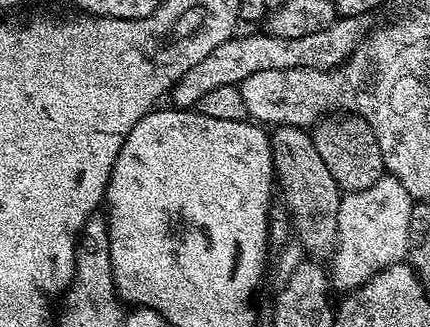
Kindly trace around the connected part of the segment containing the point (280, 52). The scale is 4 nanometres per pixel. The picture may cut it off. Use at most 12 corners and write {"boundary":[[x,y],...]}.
{"boundary":[[338,17],[307,37],[234,34],[171,92],[196,108],[219,85],[267,69],[337,67],[363,38]]}

